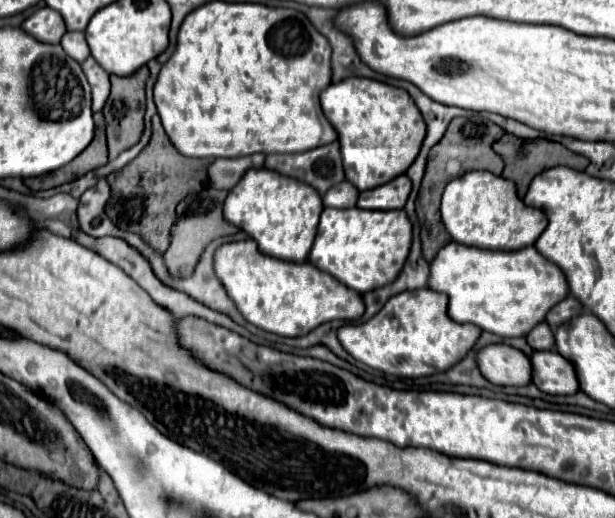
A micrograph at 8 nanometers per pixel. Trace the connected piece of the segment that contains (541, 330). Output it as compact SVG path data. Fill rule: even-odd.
M540 322L526 334L528 344L534 350L554 350L554 332L546 322Z

